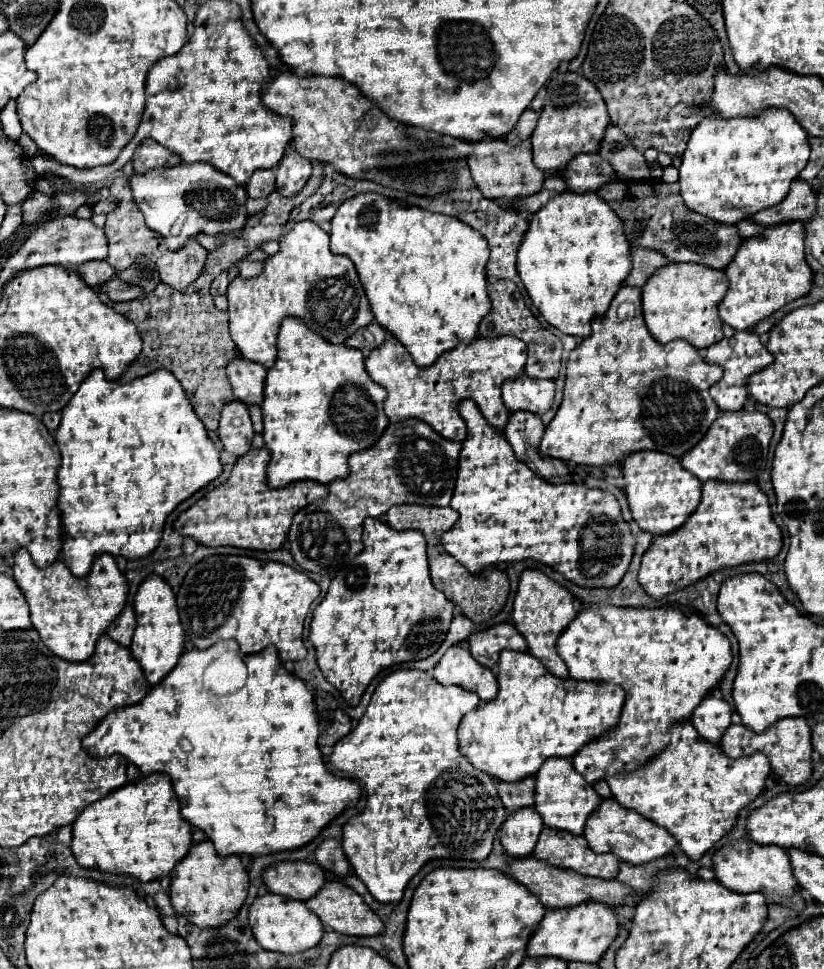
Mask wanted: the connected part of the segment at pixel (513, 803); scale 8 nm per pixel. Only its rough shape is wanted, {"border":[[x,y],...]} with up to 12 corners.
{"border":[[535,778],[493,780],[507,812],[533,806]]}

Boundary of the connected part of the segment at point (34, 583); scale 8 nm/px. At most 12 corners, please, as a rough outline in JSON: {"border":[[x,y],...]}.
{"border":[[17,548],[13,578],[55,656],[81,662],[127,600],[111,554],[77,578]]}

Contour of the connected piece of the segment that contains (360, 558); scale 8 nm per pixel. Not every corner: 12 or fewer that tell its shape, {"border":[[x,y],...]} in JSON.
{"border":[[363,522],[309,642],[351,706],[431,656],[455,604],[421,532]]}

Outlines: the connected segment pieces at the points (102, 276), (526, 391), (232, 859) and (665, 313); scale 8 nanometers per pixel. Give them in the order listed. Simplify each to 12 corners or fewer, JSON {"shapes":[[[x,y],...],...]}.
{"shapes":[[[85,262],[79,274],[89,286],[101,286],[117,276],[107,262]],[[527,374],[505,380],[509,412],[543,414],[553,404],[553,380]],[[211,840],[171,870],[171,904],[201,928],[241,908],[249,876]],[[671,262],[641,288],[661,344],[721,340],[723,270]]]}

